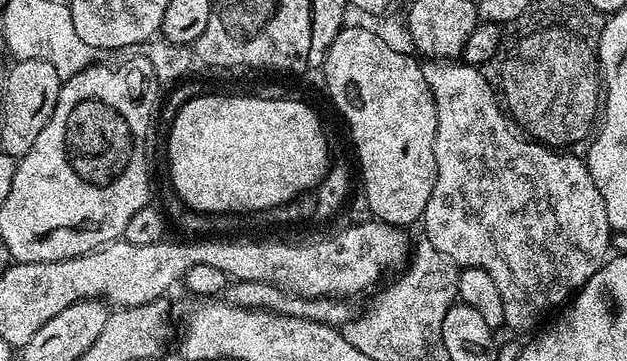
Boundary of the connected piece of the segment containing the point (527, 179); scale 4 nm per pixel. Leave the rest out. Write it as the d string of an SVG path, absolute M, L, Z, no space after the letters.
M425 60L421 71L431 88L437 113L437 183L423 215L424 237L443 256L451 256L458 268L483 268L495 280L499 296L503 296L505 326L529 330L552 306L568 303L571 295L609 261L611 231L603 196L595 188L595 180L591 180L584 157L558 152L525 136L517 138L518 131L499 105L494 83L492 86L478 67L467 66L461 60Z

